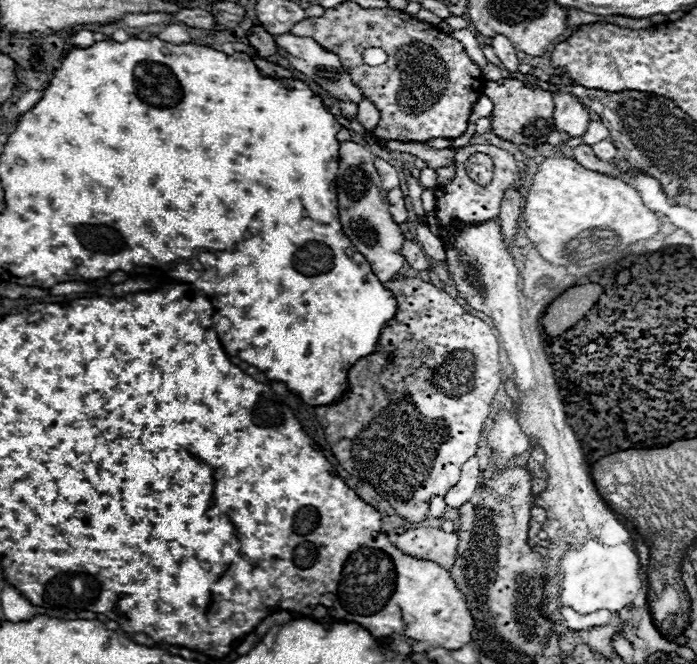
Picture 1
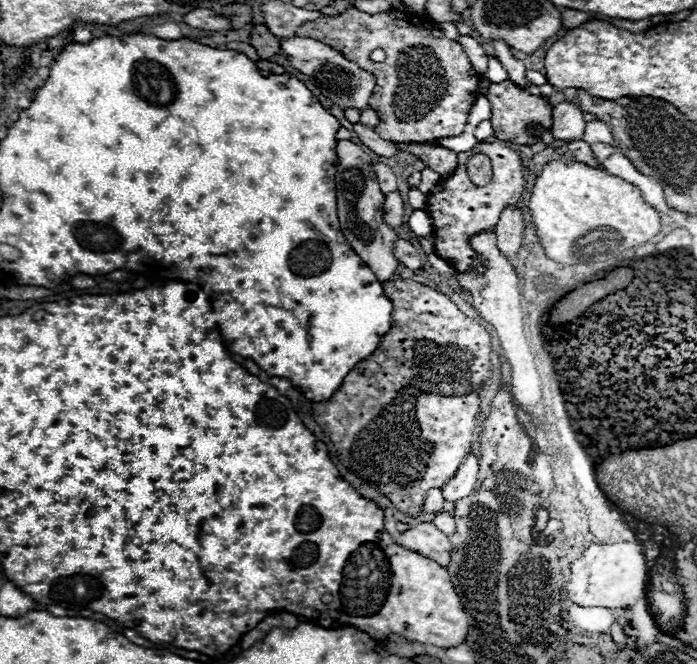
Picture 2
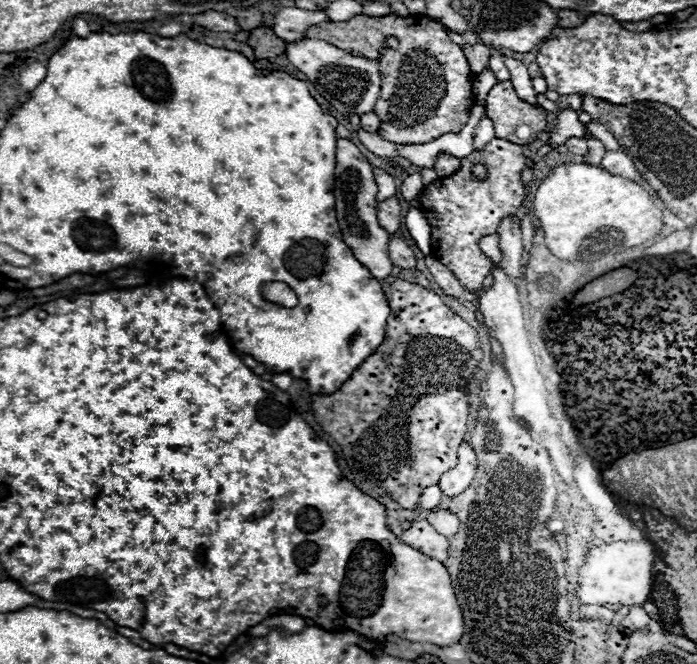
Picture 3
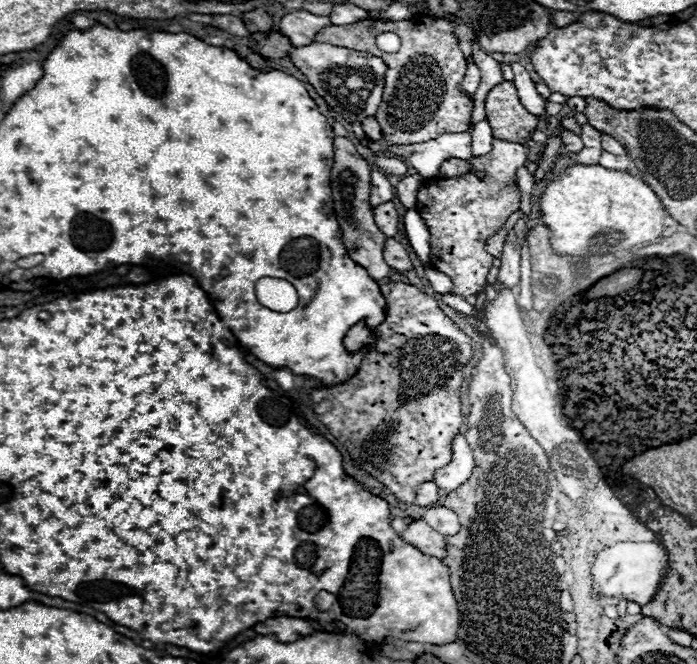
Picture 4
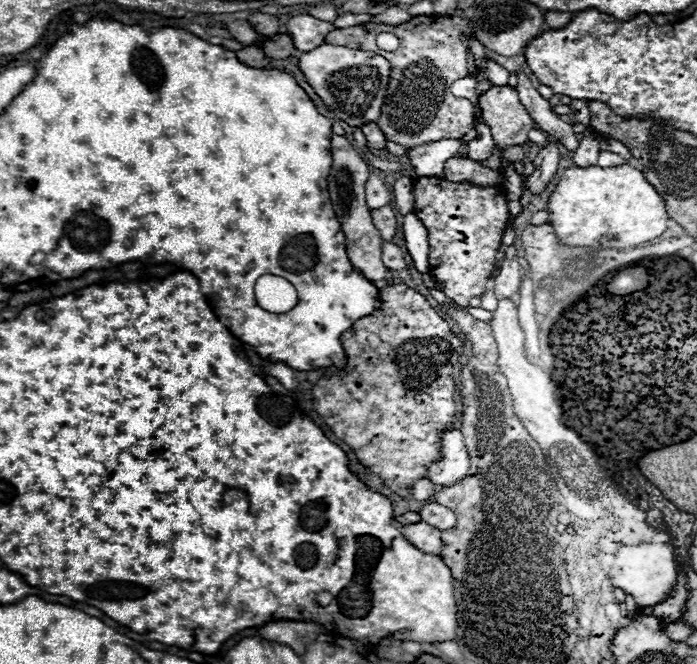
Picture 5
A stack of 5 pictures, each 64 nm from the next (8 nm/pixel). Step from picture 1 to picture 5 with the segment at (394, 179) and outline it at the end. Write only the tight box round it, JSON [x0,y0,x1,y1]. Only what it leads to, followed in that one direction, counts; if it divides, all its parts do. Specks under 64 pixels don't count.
[366,174,390,208]

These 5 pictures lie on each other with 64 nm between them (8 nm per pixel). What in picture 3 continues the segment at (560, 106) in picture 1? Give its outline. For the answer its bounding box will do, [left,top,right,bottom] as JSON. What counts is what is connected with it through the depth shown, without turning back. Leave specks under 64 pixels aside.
[550,108,584,146]

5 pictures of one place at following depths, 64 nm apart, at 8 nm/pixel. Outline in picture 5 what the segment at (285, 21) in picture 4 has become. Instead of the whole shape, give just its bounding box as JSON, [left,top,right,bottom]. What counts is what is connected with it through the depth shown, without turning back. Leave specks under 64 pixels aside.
[286,14,336,52]

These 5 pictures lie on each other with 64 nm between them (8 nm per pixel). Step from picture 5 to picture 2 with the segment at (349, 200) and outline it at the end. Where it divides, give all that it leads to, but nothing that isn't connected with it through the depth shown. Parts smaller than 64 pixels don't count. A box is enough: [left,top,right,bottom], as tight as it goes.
[336,140,398,282]

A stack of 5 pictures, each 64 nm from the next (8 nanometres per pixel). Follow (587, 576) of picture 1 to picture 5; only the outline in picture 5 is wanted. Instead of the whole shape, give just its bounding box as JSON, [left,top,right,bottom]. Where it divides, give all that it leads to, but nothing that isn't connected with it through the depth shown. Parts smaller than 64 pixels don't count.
[608,542,678,606]

